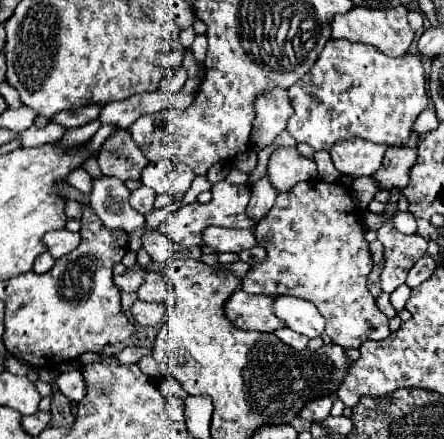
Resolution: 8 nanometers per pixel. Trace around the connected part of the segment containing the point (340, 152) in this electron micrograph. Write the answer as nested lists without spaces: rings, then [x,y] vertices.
[[[343,139],[337,141],[331,149],[331,157],[335,167],[343,175],[351,177],[363,177],[363,175],[373,175],[383,161],[387,145],[377,145],[361,139]]]

